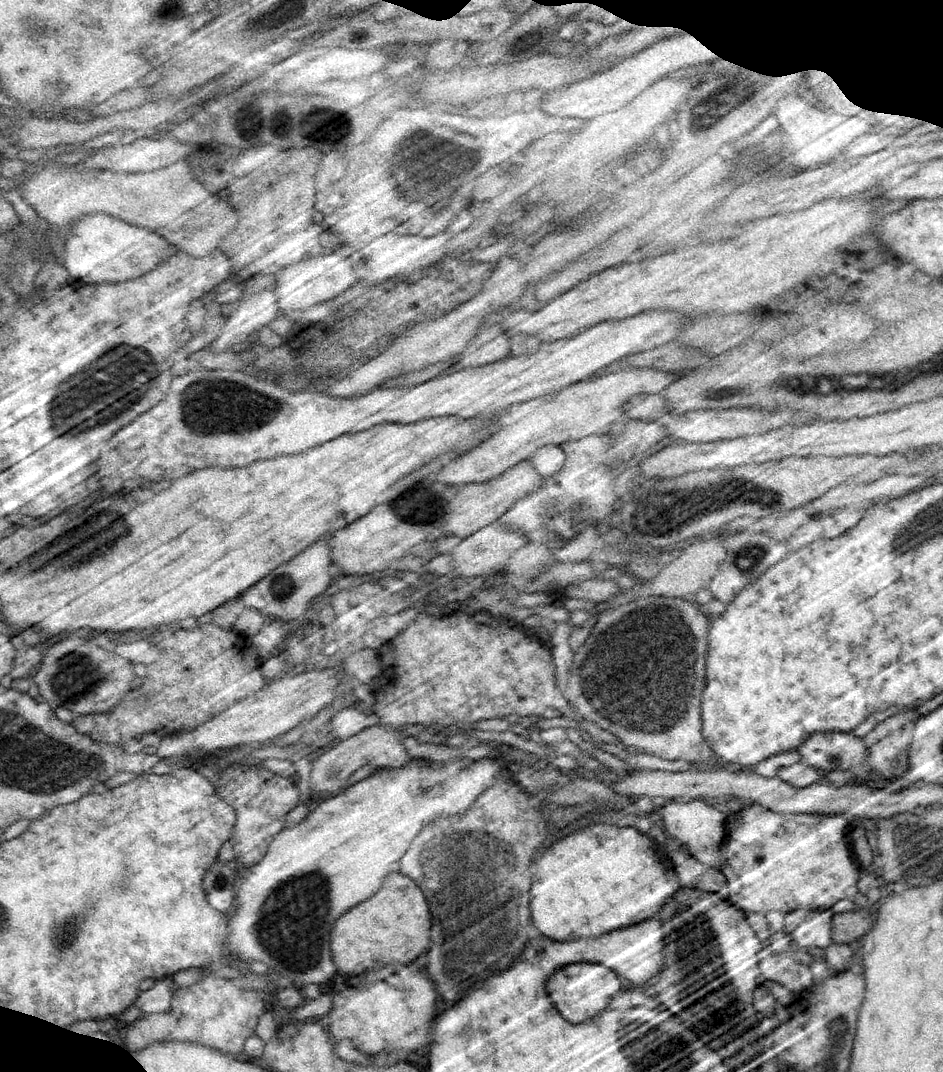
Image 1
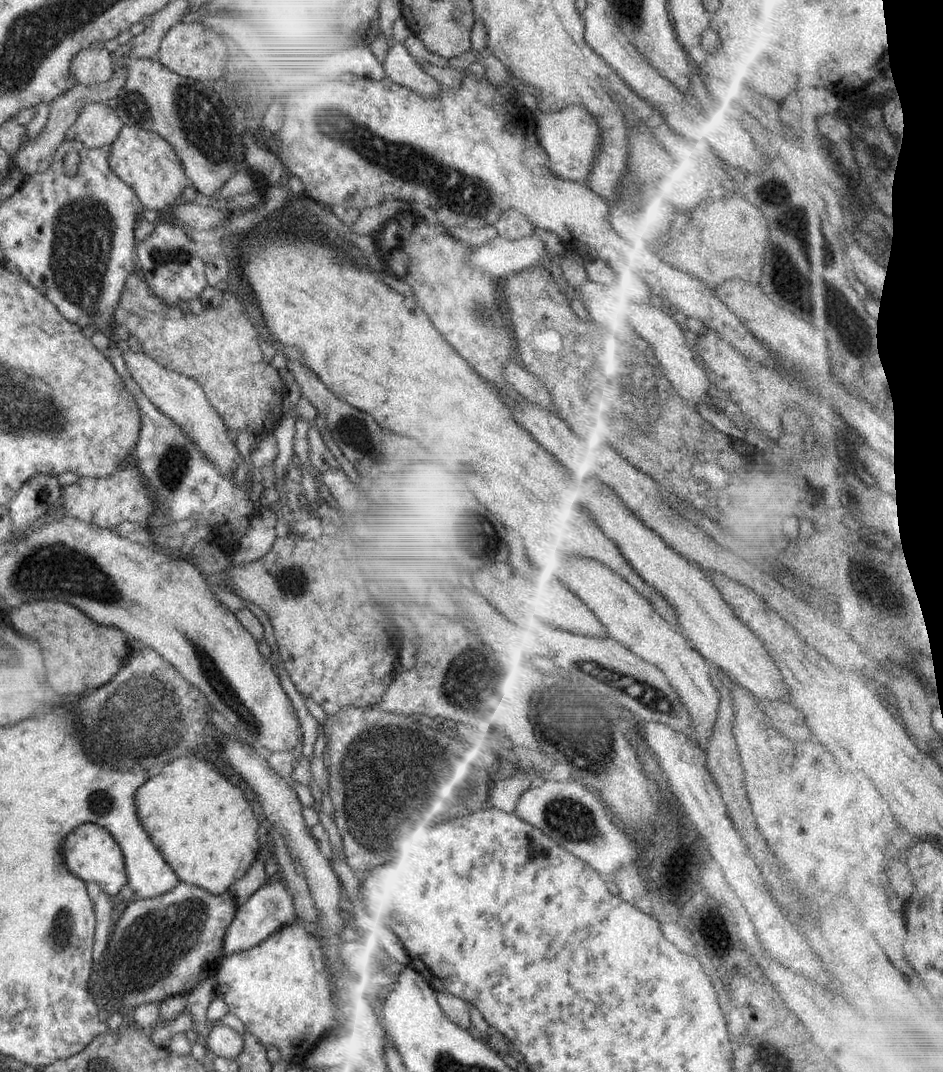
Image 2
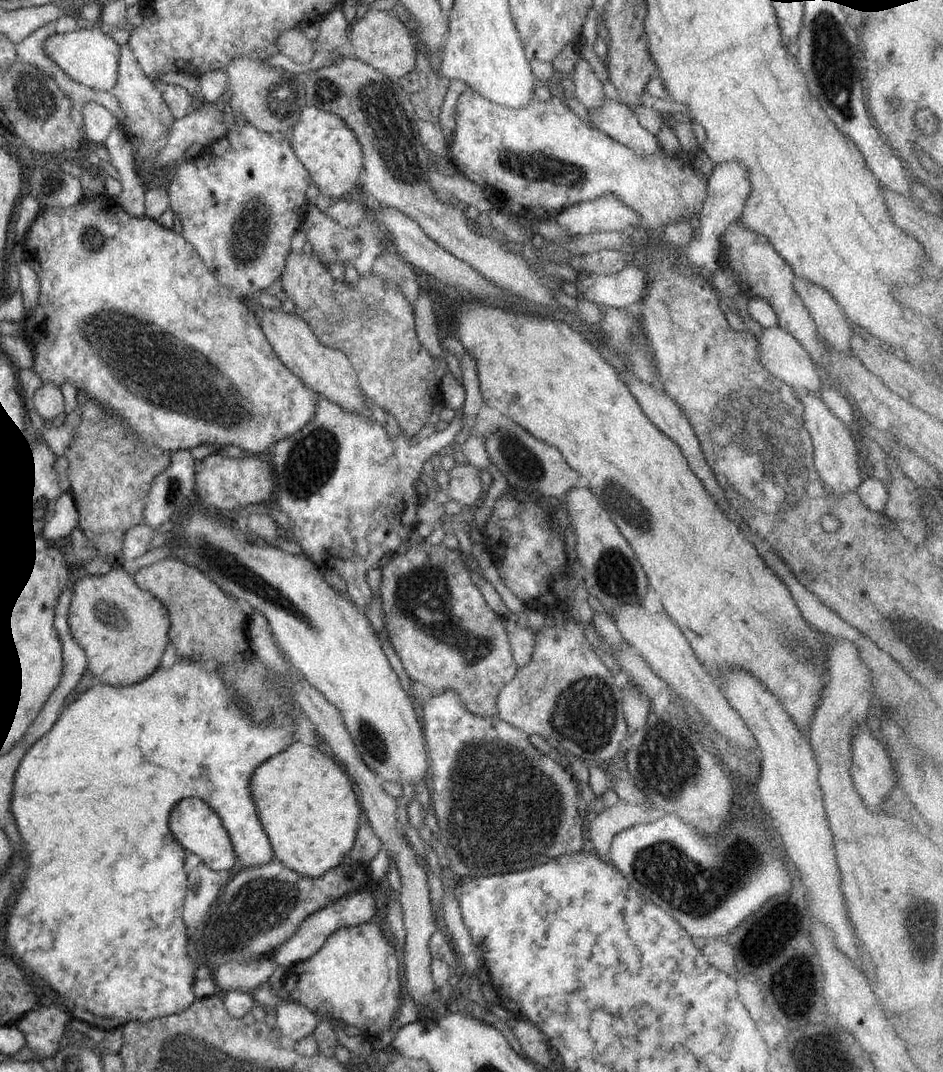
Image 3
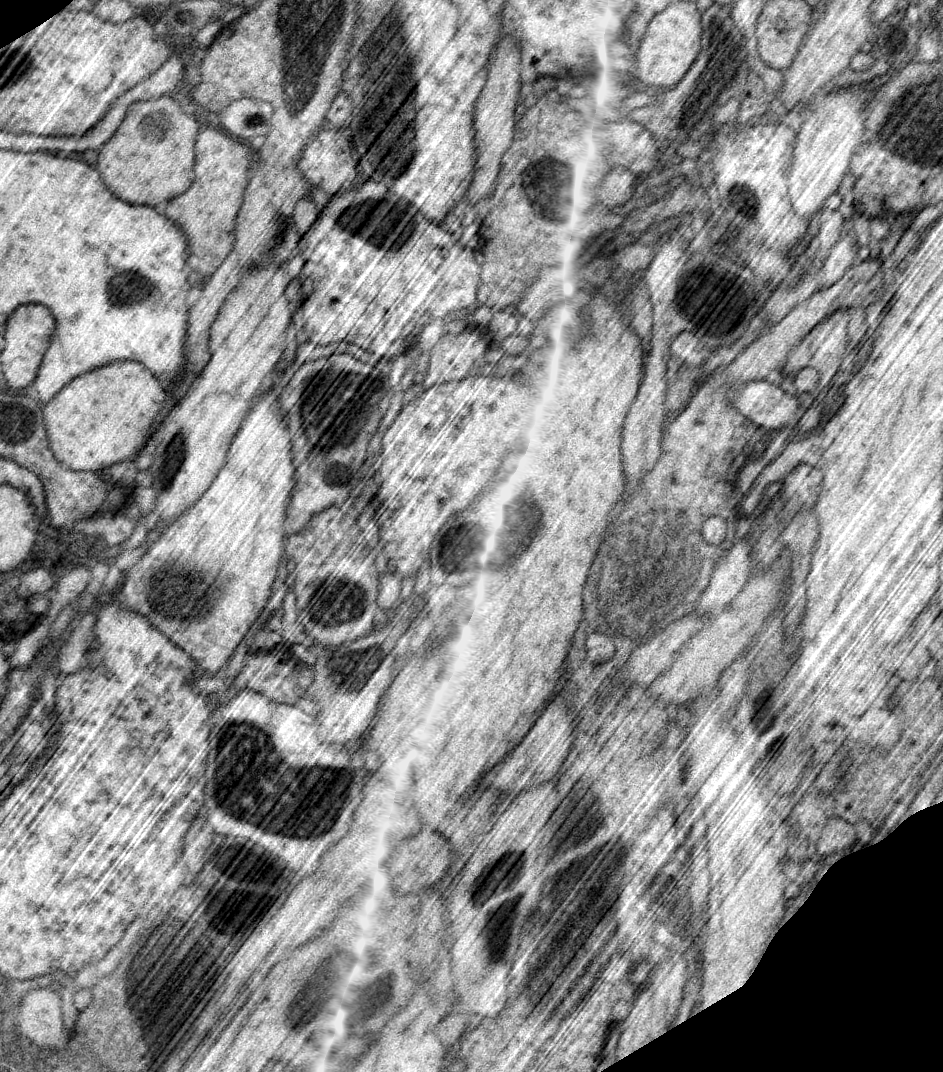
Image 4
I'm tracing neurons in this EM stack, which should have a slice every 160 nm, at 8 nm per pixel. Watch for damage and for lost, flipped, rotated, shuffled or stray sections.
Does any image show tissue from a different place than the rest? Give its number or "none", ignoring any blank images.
none

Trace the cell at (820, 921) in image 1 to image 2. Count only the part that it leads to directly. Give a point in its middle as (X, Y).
(223, 1042)

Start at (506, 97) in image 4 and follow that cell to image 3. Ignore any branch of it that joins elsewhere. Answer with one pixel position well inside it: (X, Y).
(330, 374)

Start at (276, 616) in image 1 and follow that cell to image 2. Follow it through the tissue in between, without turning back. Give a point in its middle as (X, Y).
(372, 451)

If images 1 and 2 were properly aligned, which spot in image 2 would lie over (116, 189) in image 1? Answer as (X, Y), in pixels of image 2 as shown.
(636, 115)

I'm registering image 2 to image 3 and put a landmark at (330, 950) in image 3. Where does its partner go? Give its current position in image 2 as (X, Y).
(249, 957)

